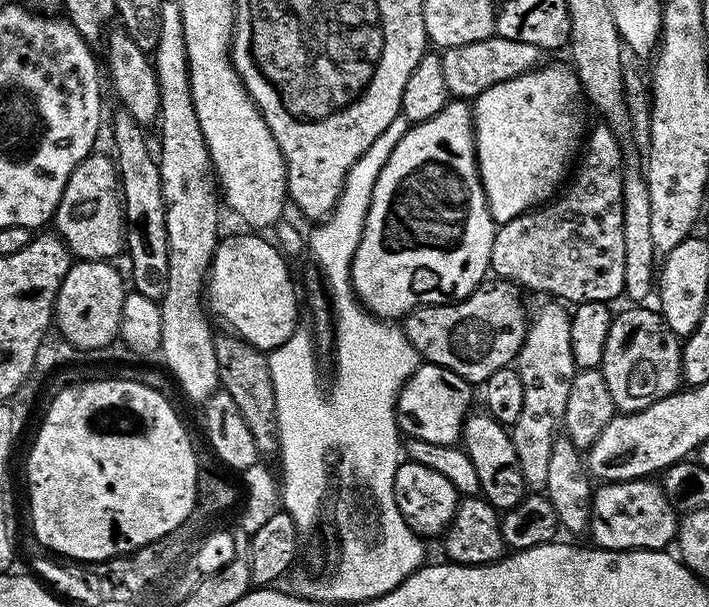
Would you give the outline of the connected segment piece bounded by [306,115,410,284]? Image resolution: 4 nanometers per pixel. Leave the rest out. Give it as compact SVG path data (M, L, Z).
M398 115L394 118L394 122L390 122L390 126L386 126L386 130L382 130L382 134L378 134L378 138L374 138L374 142L370 142L370 150L366 150L366 154L362 154L362 158L358 158L358 162L350 166L336 205L322 222L313 227L316 229L309 234L308 238L306 236L307 251L311 252L316 248L310 256L313 261L320 263L320 272L324 280L332 276L332 280L340 284L340 280L344 280L344 272L352 272L354 250L362 238L364 219L374 194L374 182L378 182L378 174L382 174L382 166L386 166L386 158L390 158L394 146L402 142L409 127L403 115Z

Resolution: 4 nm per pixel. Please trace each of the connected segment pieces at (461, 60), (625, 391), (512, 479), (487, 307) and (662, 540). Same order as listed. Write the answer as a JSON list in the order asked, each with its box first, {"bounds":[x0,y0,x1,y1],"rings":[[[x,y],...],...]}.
[{"bounds":[440,34,542,102],"rings":[[[493,34],[484,41],[443,49],[440,57],[442,78],[446,78],[449,97],[468,102],[498,82],[506,82],[518,74],[532,71],[541,63],[540,57],[542,57],[542,52],[534,45],[510,41],[508,38]]]},{"bounds":[600,304,682,413],"rings":[[[634,304],[613,317],[603,346],[600,365],[606,388],[619,413],[646,409],[659,398],[675,393],[682,384],[682,342],[657,309]]]},{"bounds":[462,414,526,510],"rings":[[[472,414],[467,417],[462,435],[462,448],[472,460],[480,483],[479,495],[497,510],[516,508],[520,503],[523,505],[526,500],[526,485],[509,429],[487,414],[479,415]]]},{"bounds":[402,278,528,386],"rings":[[[499,278],[486,280],[465,299],[420,305],[402,322],[404,334],[427,363],[448,368],[476,386],[495,370],[509,367],[524,347],[528,312],[520,302],[519,285]]]},{"bounds":[587,479,680,552],"rings":[[[651,479],[604,482],[591,493],[591,516],[587,535],[592,535],[591,543],[611,552],[665,551],[675,541],[680,530],[680,520],[673,501],[664,494],[659,483],[651,484]]]}]

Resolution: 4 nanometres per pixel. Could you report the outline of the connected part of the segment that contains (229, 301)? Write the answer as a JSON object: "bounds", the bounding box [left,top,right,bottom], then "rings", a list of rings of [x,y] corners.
{"bounds":[206,235,298,350],"rings":[[[263,235],[228,236],[216,245],[212,259],[214,276],[206,281],[206,304],[213,313],[217,312],[235,335],[248,341],[256,349],[271,350],[282,346],[298,325],[296,319],[296,292],[292,289],[292,276],[288,273],[288,264],[283,260],[281,249],[271,239],[263,240]]]}

